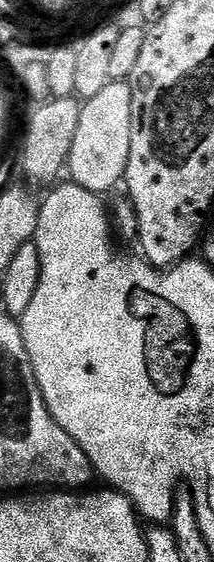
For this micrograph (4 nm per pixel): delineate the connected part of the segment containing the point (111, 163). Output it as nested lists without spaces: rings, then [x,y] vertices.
[[[109,81],[99,95],[88,98],[81,106],[79,127],[67,173],[72,184],[98,195],[106,195],[125,180],[127,159],[131,155],[131,87],[128,81]]]

